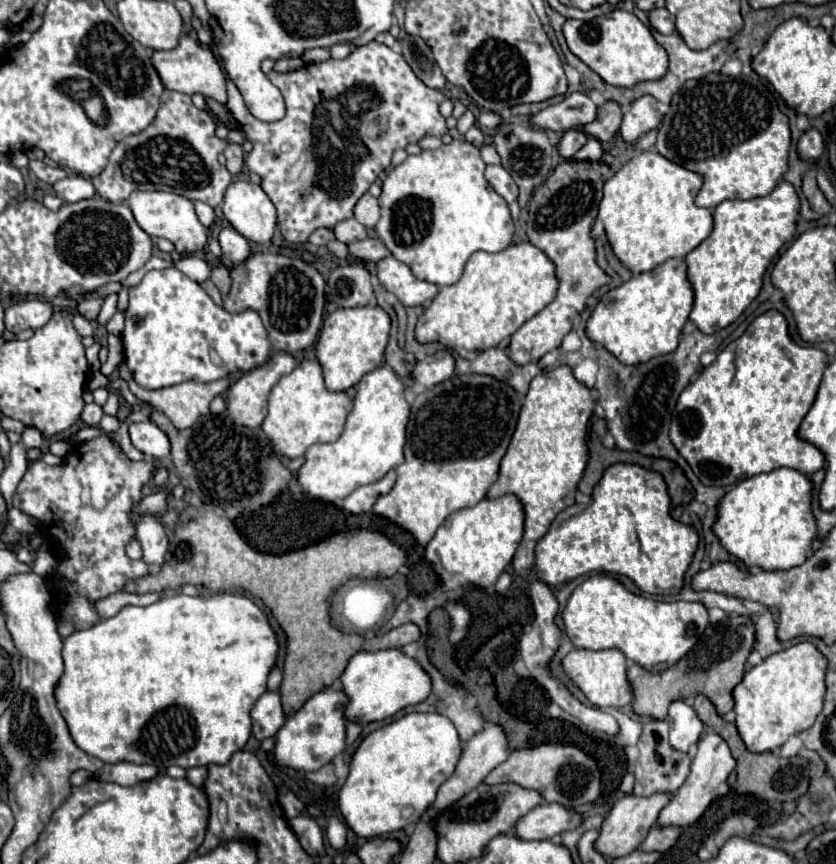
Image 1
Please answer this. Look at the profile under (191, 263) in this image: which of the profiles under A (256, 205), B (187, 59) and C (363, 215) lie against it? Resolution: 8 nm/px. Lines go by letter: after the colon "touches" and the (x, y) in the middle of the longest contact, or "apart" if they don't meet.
A: apart
B: apart
C: apart

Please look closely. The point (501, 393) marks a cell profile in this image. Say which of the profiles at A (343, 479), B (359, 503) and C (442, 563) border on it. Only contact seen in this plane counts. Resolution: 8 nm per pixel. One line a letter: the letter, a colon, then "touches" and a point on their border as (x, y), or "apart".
A: touches (405, 433)
B: touches (388, 492)
C: touches (450, 514)

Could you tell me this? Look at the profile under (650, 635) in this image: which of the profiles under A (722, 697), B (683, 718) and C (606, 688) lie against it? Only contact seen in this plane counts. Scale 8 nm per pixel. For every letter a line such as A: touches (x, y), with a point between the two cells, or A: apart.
A: touches (673, 663)
B: apart
C: touches (605, 649)

